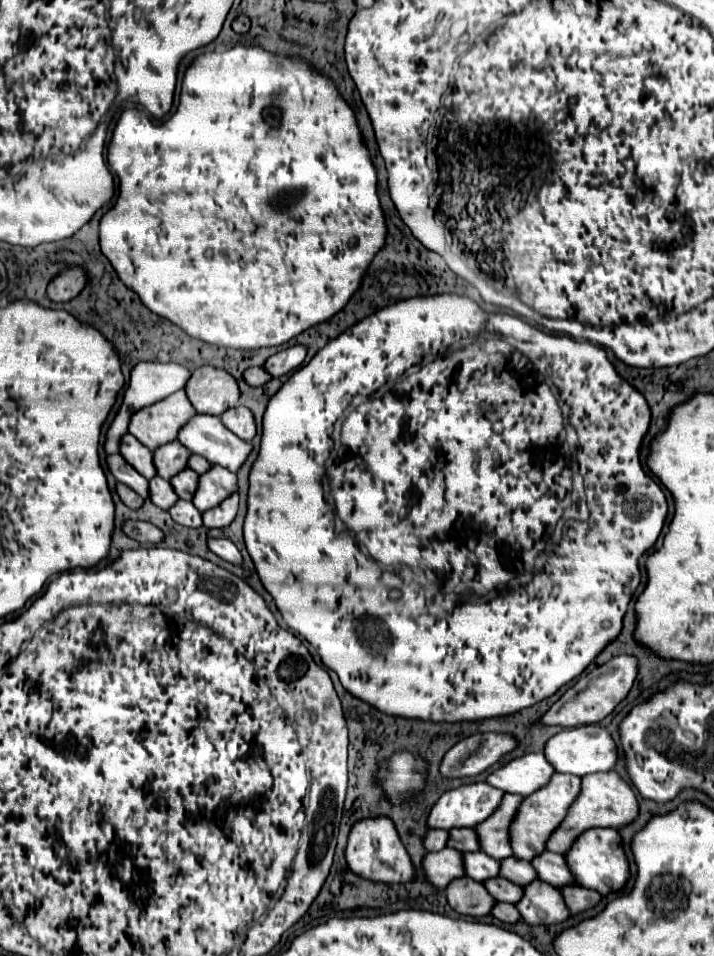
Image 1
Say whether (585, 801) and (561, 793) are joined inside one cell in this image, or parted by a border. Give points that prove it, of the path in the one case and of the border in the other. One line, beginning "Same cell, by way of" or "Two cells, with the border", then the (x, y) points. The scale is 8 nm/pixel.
Two cells, with the border (545, 849), (546, 840), (556, 828), (559, 828), (562, 820), (566, 817), (566, 810), (569, 809), (572, 802), (576, 799), (581, 788), (581, 777)

